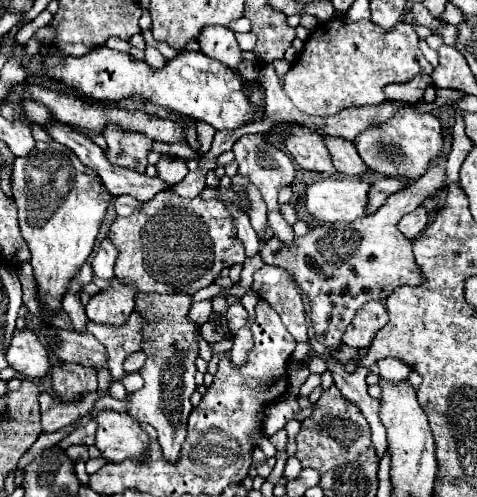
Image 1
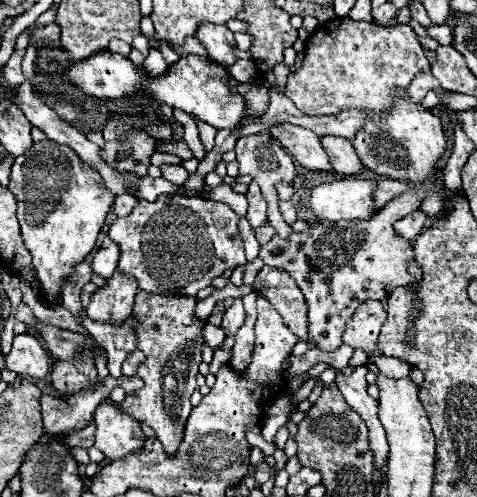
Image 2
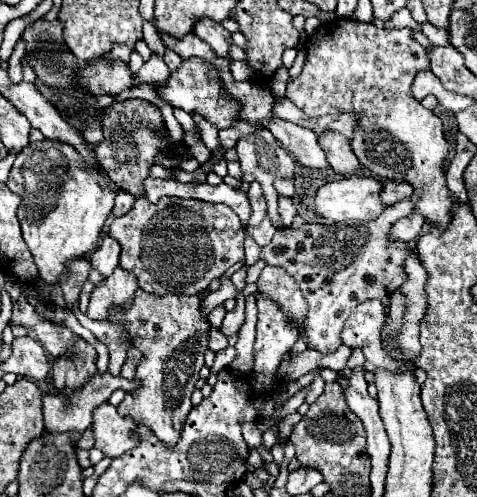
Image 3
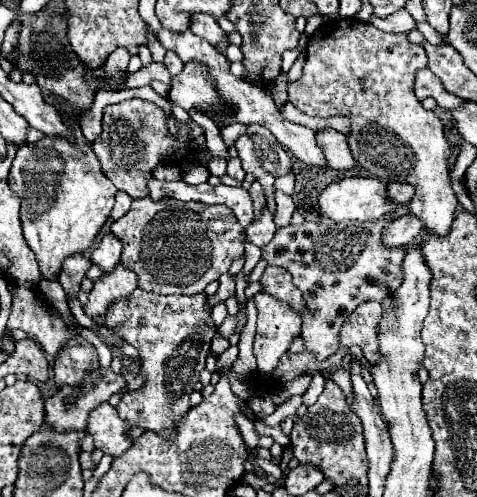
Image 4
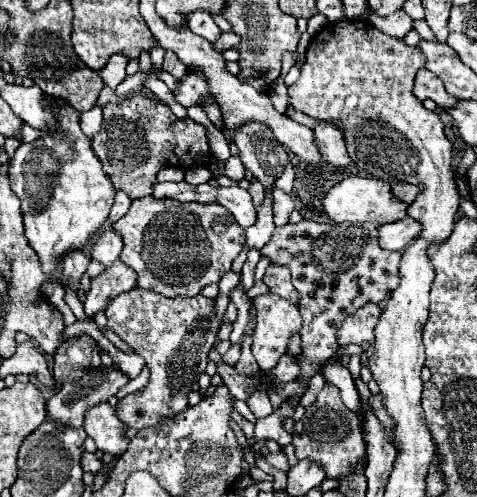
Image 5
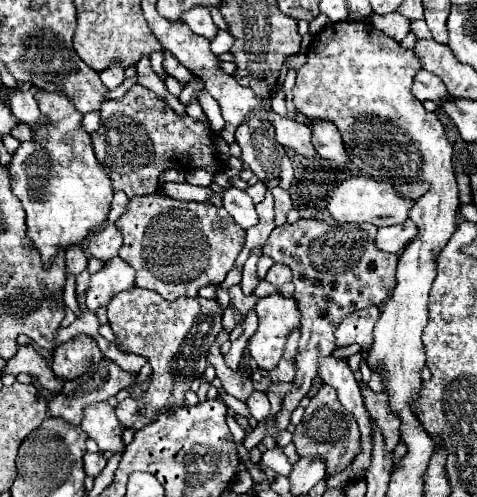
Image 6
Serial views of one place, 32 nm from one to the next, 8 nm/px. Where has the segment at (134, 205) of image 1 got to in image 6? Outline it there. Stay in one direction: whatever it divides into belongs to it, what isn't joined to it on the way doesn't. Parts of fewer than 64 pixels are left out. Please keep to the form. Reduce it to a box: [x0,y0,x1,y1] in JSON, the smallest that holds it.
[110,192,128,222]

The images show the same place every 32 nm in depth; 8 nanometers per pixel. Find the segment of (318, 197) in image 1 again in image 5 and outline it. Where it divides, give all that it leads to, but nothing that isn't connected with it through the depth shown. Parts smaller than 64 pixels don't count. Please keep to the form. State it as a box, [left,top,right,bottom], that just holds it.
[322,176,408,224]

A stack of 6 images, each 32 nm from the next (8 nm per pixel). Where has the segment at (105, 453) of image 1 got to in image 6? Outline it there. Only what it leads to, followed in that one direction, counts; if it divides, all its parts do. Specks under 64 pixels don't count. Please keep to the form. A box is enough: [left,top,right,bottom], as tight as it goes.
[80,402,126,452]

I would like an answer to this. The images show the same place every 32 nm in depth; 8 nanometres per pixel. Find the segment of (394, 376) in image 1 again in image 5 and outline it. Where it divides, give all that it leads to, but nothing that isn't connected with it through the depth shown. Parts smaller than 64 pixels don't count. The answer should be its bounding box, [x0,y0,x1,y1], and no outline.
[338,302,382,358]

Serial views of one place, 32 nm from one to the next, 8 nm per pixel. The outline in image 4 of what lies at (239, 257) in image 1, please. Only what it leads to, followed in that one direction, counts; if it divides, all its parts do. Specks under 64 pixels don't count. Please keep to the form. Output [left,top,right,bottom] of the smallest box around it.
[110,198,246,296]

